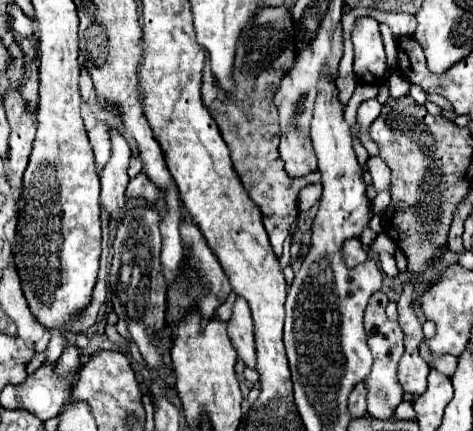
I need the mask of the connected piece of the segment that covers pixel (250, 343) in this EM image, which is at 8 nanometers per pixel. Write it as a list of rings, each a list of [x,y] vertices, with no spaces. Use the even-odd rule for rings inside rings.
[[[237,298],[233,304],[233,314],[227,322],[231,344],[235,346],[239,358],[249,368],[255,368],[255,338],[253,338],[253,320],[245,298]]]

